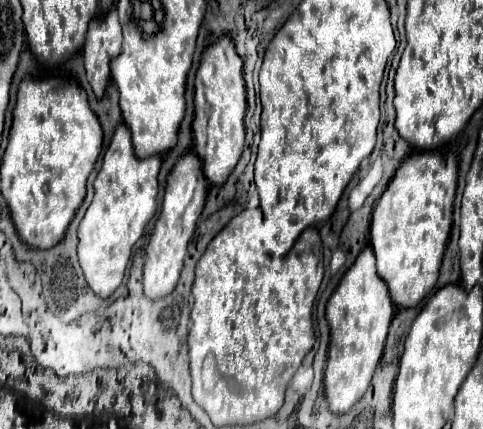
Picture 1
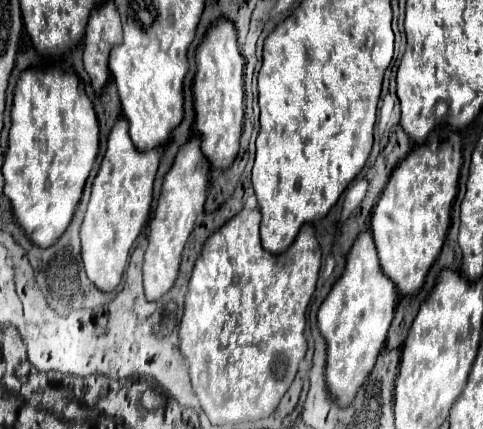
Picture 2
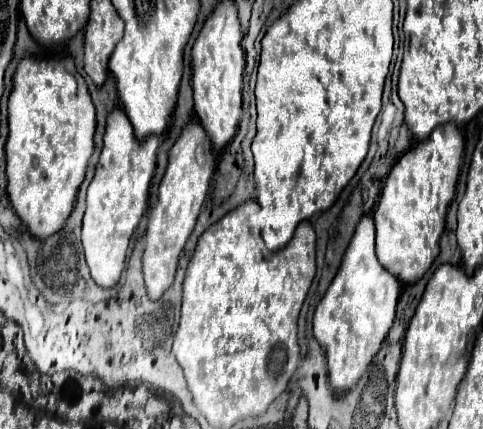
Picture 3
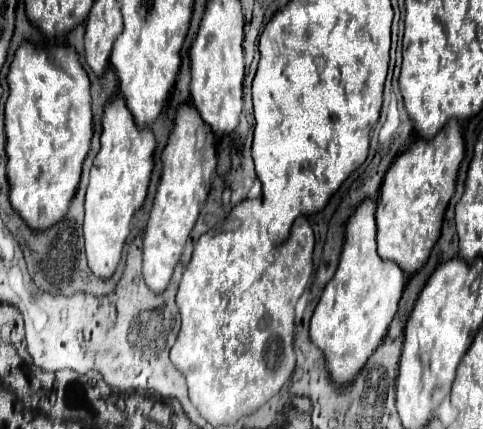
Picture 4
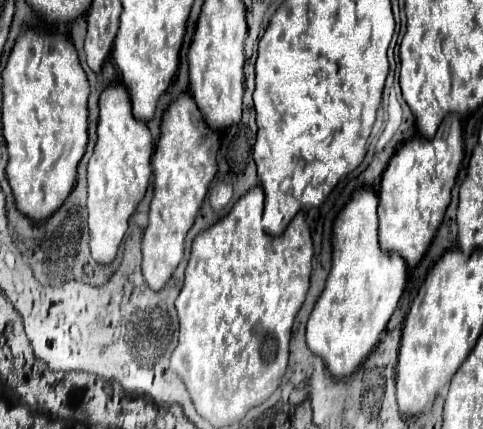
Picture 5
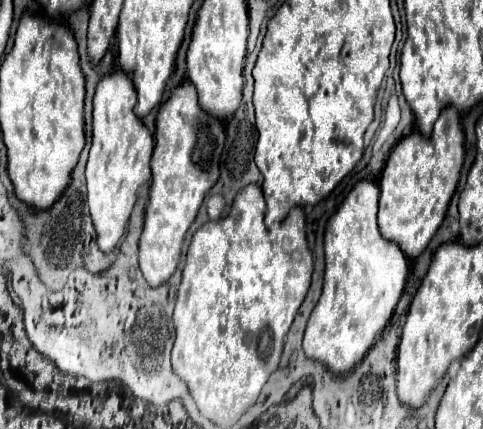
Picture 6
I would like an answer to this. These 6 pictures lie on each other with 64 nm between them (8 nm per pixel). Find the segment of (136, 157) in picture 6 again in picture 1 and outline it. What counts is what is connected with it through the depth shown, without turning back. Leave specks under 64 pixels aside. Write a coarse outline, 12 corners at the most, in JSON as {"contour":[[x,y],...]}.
{"contour":[[120,124],[78,226],[88,286],[108,298],[156,212],[160,158]]}

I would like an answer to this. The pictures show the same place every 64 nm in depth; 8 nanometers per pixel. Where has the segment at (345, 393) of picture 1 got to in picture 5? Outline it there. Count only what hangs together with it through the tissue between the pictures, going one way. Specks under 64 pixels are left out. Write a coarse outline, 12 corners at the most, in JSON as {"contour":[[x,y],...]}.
{"contour":[[378,196],[334,222],[308,348],[344,378],[368,358],[406,286],[378,244]]}

